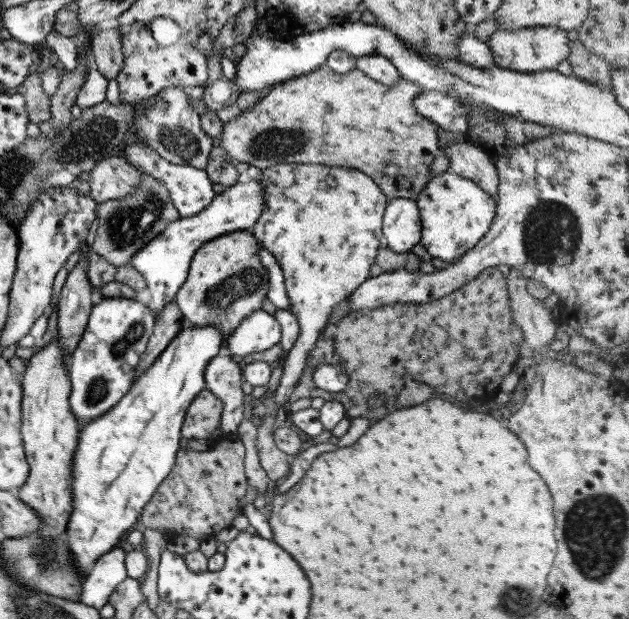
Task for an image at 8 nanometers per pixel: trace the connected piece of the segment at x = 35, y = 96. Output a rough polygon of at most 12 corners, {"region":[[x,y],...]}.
{"region":[[31,73],[17,92],[33,121],[51,116],[40,74]]}

